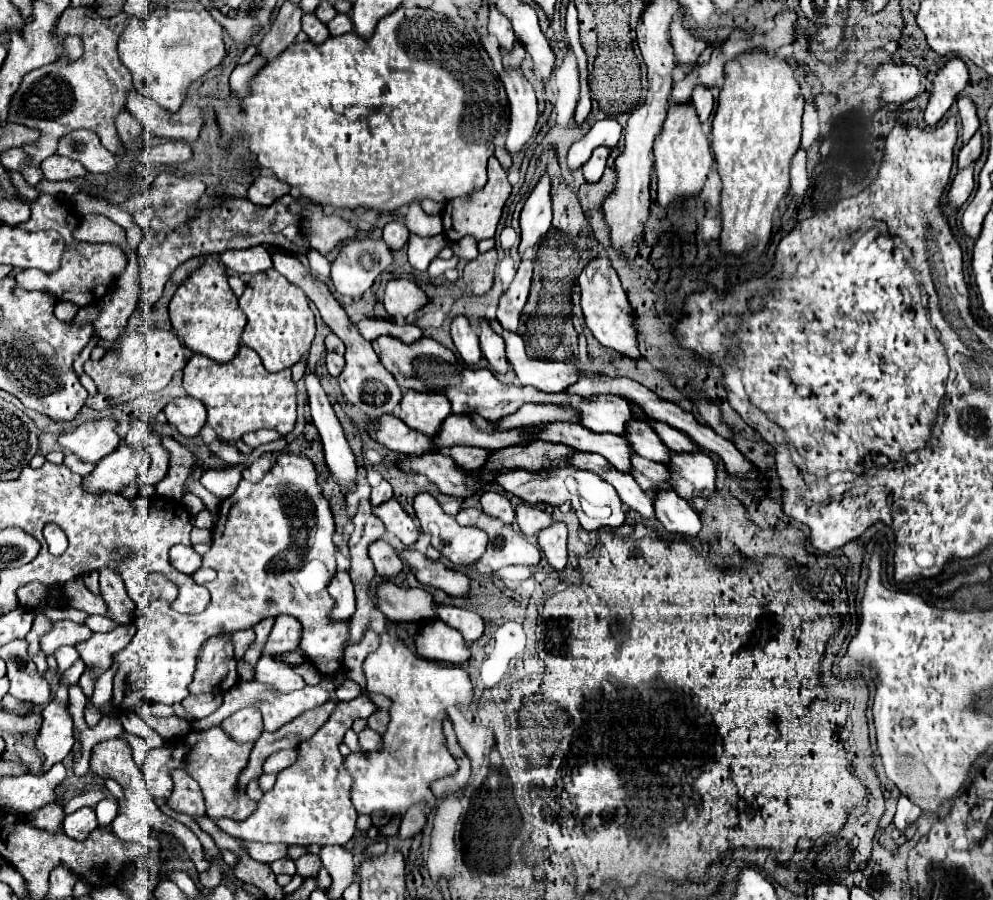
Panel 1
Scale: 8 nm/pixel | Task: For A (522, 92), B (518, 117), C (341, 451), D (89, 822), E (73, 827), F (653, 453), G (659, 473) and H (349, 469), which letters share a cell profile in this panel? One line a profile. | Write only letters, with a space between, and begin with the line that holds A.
A B
C H
D E
F
G

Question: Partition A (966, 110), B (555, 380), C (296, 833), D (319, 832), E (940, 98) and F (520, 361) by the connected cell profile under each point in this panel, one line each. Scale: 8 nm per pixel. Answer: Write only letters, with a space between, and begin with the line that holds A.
A
B F
C D
E

